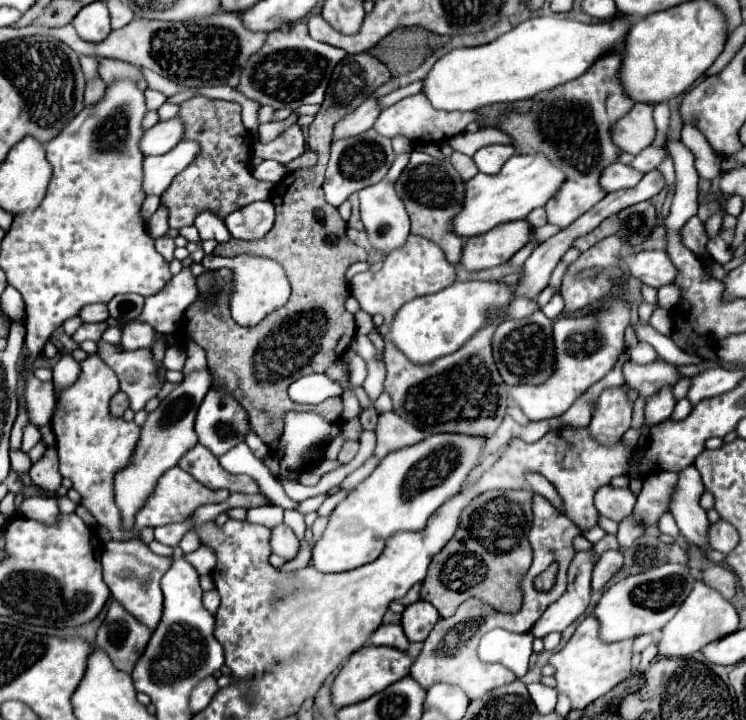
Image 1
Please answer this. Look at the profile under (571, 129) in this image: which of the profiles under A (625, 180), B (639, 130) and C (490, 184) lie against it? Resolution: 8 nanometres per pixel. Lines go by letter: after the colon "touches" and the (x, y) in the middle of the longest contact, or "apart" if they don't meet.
A: touches (601, 173)
B: touches (615, 122)
C: touches (554, 164)

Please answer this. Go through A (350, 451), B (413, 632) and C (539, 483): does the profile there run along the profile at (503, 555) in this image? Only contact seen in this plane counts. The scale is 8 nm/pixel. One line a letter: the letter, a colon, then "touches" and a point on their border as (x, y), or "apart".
A: apart
B: touches (433, 605)
C: touches (530, 490)

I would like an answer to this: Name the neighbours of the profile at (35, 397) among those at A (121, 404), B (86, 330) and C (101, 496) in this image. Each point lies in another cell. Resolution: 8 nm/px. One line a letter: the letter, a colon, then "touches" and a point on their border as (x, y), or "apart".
A: apart
B: apart
C: touches (52, 411)

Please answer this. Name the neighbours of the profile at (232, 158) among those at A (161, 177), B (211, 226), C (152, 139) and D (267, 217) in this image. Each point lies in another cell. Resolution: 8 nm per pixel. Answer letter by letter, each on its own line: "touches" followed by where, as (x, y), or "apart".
A: touches (188, 165)
B: touches (208, 210)
C: touches (183, 125)
D: touches (239, 208)

